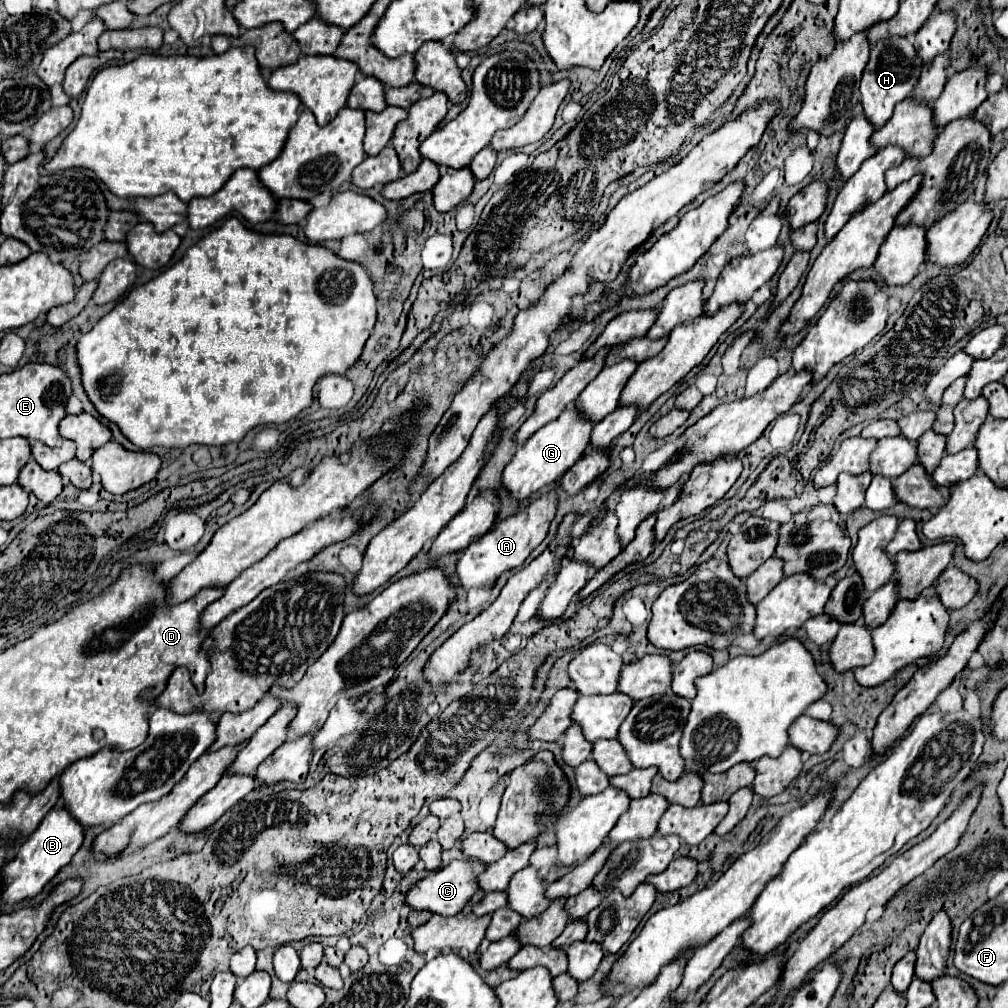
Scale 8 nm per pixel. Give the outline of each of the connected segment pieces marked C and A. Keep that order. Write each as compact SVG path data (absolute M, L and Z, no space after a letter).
M455 859L447 867L427 875L423 881L419 881L415 887L409 889L407 893L407 905L411 909L427 909L431 913L439 913L445 917L457 915L463 911L463 907L469 903L469 899L481 891L479 887L479 875L487 869L487 865L477 863L475 859Z
M549 491L547 495L535 499L529 503L527 509L511 515L509 519L497 523L491 531L487 531L481 539L473 541L459 557L457 561L457 575L465 591L479 589L483 585L495 583L507 569L521 567L529 553L547 537L549 523L555 517L557 509L557 493Z

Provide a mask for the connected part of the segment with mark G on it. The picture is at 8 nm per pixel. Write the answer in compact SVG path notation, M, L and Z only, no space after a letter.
M575 405L567 407L559 419L555 419L553 423L547 423L545 427L541 427L533 437L529 437L513 455L513 459L509 461L509 465L503 471L503 487L509 491L511 499L515 501L525 501L529 499L537 489L557 481L567 469L573 467L573 463L577 463L589 443L589 433L591 433L593 423L585 417L581 417L575 411Z

